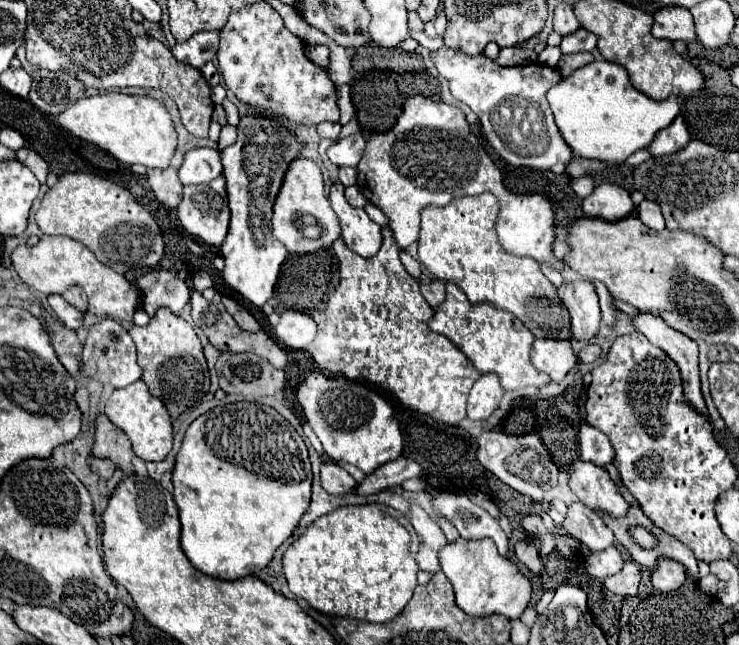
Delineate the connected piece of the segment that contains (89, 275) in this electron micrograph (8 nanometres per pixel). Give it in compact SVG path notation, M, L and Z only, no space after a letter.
M43 235L35 247L21 245L11 255L17 275L35 291L51 295L63 293L73 285L79 285L89 297L89 311L97 317L113 317L119 321L133 321L133 313L139 305L139 291L123 275L97 263L95 255L77 239L63 235Z

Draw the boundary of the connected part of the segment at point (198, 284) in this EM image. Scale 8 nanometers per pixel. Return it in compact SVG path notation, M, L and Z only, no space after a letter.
M195 273L191 279L193 279L193 291L197 293L203 293L205 289L213 287L213 279L207 273Z

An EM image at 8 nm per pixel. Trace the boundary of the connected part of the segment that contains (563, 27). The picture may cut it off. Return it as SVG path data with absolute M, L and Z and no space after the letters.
M559 3L555 7L555 17L553 17L553 31L557 31L559 35L569 35L573 31L577 31L581 25L573 13L573 7L567 3Z

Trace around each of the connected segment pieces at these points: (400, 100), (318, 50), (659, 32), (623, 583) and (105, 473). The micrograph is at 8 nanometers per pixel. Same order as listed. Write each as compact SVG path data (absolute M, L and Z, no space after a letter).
M369 41L355 51L351 67L355 73L351 97L357 109L357 121L365 131L389 131L395 125L399 113L403 111L405 99L409 99L411 95L439 95L439 81L427 75L425 63L419 53L409 53L401 49L381 49L373 41Z
M305 45L305 55L315 63L315 65L321 65L321 67L327 67L329 65L329 49L323 47L323 45Z
M663 7L653 15L653 37L657 39L669 39L669 41L693 41L695 39L695 27L691 13L683 7Z
M629 561L623 565L623 569L617 575L611 575L603 581L603 589L611 591L611 593L619 593L623 597L627 595L637 595L637 585L641 581L639 575L639 565Z
M89 457L89 467L97 473L97 475L101 475L101 477L105 477L105 479L109 479L111 475L113 475L113 471L115 471L115 463L111 461L111 459L99 459L99 457Z

